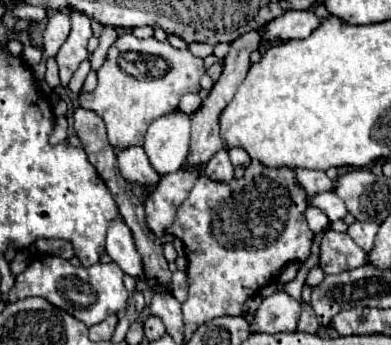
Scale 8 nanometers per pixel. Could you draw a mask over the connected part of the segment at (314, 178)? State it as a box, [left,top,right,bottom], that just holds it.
[293,168,333,194]

